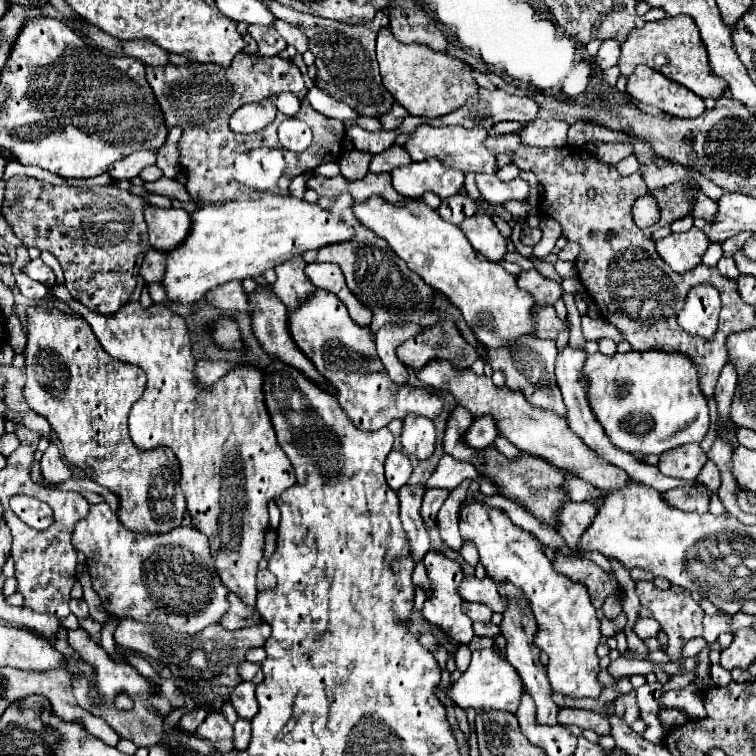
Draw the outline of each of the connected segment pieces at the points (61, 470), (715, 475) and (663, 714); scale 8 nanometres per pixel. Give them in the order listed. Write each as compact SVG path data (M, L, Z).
M50 441L50 445L44 455L42 455L42 461L40 461L40 471L44 475L44 479L52 481L52 483L62 483L62 481L68 481L72 479L72 467L64 461L64 457L60 455L58 447L54 441Z
M708 459L708 463L702 467L702 471L698 475L698 481L702 481L712 493L716 493L720 489L720 471L714 465L714 461Z
M664 709L658 713L660 721L666 723L668 727L678 727L678 725L684 725L690 717L684 713L684 711L678 711L678 709Z

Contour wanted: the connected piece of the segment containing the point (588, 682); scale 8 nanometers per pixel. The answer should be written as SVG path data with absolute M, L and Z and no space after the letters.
M474 499L470 505L462 505L460 535L474 541L480 553L480 563L498 585L502 581L510 581L530 599L532 613L538 623L534 643L550 657L548 679L554 693L576 699L598 699L604 689L604 685L598 681L600 661L596 655L596 647L600 643L600 621L588 599L586 587L554 571L550 559L542 551L540 541L514 525L500 509L480 505Z

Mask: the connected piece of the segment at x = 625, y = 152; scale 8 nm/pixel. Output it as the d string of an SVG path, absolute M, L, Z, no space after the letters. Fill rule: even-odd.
M602 143L596 151L596 157L602 161L602 163L608 163L608 165L618 165L622 159L630 157L634 151L632 151L632 145L630 143Z

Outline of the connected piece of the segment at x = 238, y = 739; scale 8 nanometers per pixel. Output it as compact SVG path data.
M238 719L236 725L234 725L234 749L238 751L244 751L248 747L248 741L250 741L250 721L246 719Z

